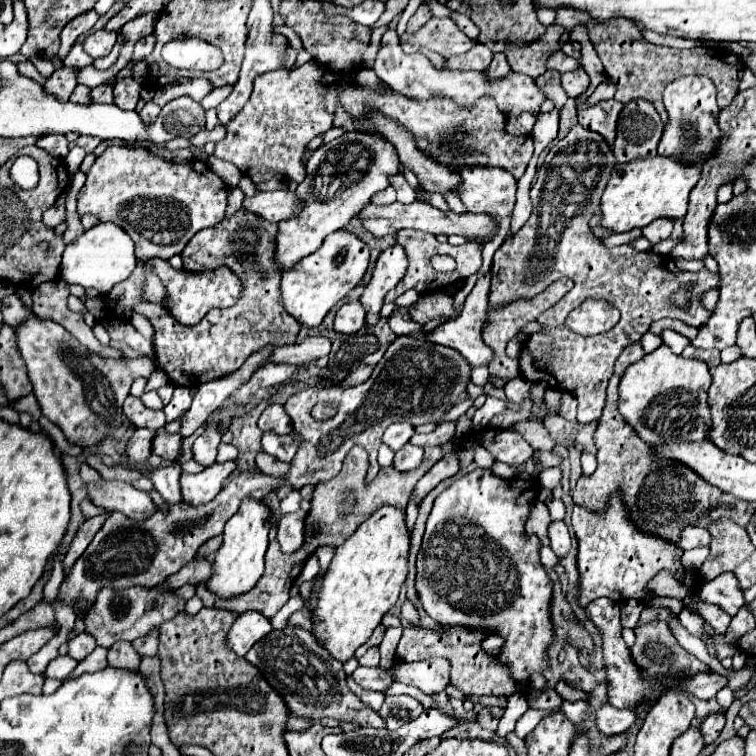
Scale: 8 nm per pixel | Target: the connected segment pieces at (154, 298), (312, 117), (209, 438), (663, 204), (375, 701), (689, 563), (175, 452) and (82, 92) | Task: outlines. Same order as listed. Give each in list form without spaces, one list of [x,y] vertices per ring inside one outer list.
[[[148,271],[145,278],[145,285],[143,287],[143,299],[147,303],[155,303],[155,305],[163,305],[167,299],[167,291],[161,283],[160,279],[151,271]]]
[[[309,61],[301,65],[297,71],[275,69],[265,75],[259,75],[253,85],[251,99],[245,107],[225,125],[225,139],[215,143],[215,157],[233,163],[243,175],[253,181],[295,181],[301,183],[305,179],[303,153],[307,143],[325,133],[331,127],[333,117],[325,115],[325,107],[321,107],[321,77],[325,69]]]
[[[205,429],[193,443],[193,457],[197,463],[209,467],[215,463],[217,447],[221,443],[221,433],[217,429]]]
[[[659,155],[653,159],[617,163],[601,197],[601,227],[613,233],[625,233],[631,229],[643,229],[659,217],[683,219],[689,191],[699,181],[701,165],[703,161],[697,161],[695,165],[681,165],[675,159],[665,159]]]
[[[347,679],[347,683],[349,683],[349,689],[365,703],[365,705],[369,705],[373,711],[377,711],[379,707],[381,707],[381,703],[383,703],[383,699],[385,699],[385,695],[383,693],[377,693],[377,691],[365,691],[365,689],[361,689],[353,679]]]
[[[698,547],[688,551],[684,551],[682,556],[682,563],[686,570],[697,569],[703,564],[705,559],[709,556],[709,547]]]
[[[157,431],[157,439],[153,439],[153,453],[159,455],[159,457],[163,457],[163,459],[177,461],[177,457],[183,453],[181,435],[179,433],[167,435],[163,431]]]
[[[78,84],[77,87],[74,89],[72,95],[70,96],[70,101],[83,105],[89,105],[92,103],[89,94],[90,88],[85,85]]]

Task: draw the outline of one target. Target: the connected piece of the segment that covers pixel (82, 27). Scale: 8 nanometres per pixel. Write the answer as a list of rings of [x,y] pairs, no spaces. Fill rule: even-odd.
[[[89,11],[89,15],[81,15],[79,19],[73,19],[73,21],[69,21],[69,25],[65,25],[65,29],[61,31],[61,47],[59,47],[59,53],[57,53],[59,61],[63,61],[63,59],[67,57],[69,49],[73,47],[73,43],[75,43],[81,35],[89,33],[89,29],[91,29],[95,23],[97,23],[97,13],[95,13],[95,11]]]

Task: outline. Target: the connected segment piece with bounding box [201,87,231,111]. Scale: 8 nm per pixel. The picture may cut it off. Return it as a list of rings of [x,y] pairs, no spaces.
[[[221,87],[221,89],[211,91],[205,99],[201,99],[201,107],[203,107],[203,111],[209,111],[209,109],[215,107],[217,103],[221,103],[221,101],[229,95],[229,91],[231,91],[231,87]]]

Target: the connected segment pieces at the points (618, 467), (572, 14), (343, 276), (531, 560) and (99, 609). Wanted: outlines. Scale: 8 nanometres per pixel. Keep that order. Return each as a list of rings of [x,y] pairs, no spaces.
[[[613,375],[607,387],[607,405],[599,419],[595,431],[595,445],[597,445],[597,471],[591,477],[581,477],[573,491],[573,501],[589,511],[603,513],[609,505],[611,495],[619,495],[631,523],[647,535],[661,537],[665,541],[675,543],[677,535],[683,527],[695,523],[695,519],[719,503],[721,491],[717,487],[705,483],[699,475],[693,475],[681,463],[669,463],[653,459],[653,449],[643,443],[633,427],[619,415],[617,401],[619,401],[619,375]]]
[[[557,11],[555,23],[565,27],[567,33],[571,33],[577,25],[585,25],[585,21],[589,21],[587,33],[589,33],[589,39],[591,39],[603,67],[605,67],[605,75],[617,87],[615,99],[623,105],[633,101],[633,99],[645,99],[645,101],[653,103],[653,107],[657,109],[657,113],[665,121],[667,115],[665,115],[661,93],[669,81],[673,81],[677,77],[685,77],[685,75],[709,77],[713,81],[713,85],[717,87],[719,107],[729,105],[733,101],[733,97],[737,95],[741,61],[737,57],[727,59],[725,49],[697,47],[697,49],[679,51],[679,49],[653,45],[653,43],[643,39],[641,29],[635,23],[629,23],[629,19],[617,19],[617,23],[605,23],[605,27],[597,27],[597,23],[593,23],[593,19],[589,19],[587,15],[581,15],[581,11]]]
[[[335,231],[325,237],[321,249],[295,263],[281,277],[281,305],[303,327],[319,327],[333,305],[337,305],[365,275],[369,265],[369,247],[353,233]]]
[[[473,469],[471,473],[467,473],[465,477],[457,479],[451,487],[447,487],[437,499],[435,505],[431,509],[431,515],[427,519],[427,529],[423,535],[423,545],[417,553],[417,577],[415,577],[415,589],[421,601],[421,607],[425,609],[425,613],[435,619],[439,625],[461,625],[461,627],[477,627],[477,629],[489,629],[501,637],[505,637],[505,647],[499,651],[501,661],[505,661],[509,665],[509,669],[513,671],[513,677],[519,683],[527,683],[529,677],[533,673],[543,673],[547,669],[547,645],[553,639],[553,631],[551,631],[551,623],[549,623],[549,601],[551,601],[551,581],[539,561],[539,539],[535,535],[527,535],[525,533],[525,521],[529,517],[529,501],[535,501],[537,497],[537,481],[523,481],[523,479],[503,479],[493,475],[489,469]]]
[[[165,581],[157,583],[155,587],[127,587],[127,589],[113,589],[103,587],[97,593],[97,601],[93,603],[91,611],[85,615],[85,631],[97,639],[97,645],[111,649],[117,641],[135,641],[139,637],[149,635],[153,629],[159,629],[161,623],[173,619],[185,607],[185,599],[171,593]]]

